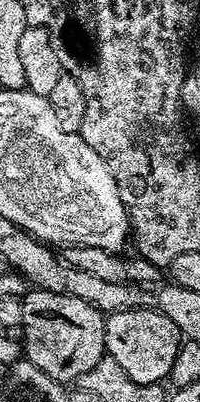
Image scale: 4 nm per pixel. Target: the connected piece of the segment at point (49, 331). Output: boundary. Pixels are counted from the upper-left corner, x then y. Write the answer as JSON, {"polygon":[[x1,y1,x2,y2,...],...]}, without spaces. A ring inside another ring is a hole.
{"polygon":[[29,289,22,299,23,357,55,382,75,383,106,357,104,319,98,308,86,304,86,300,78,300,78,296]]}

